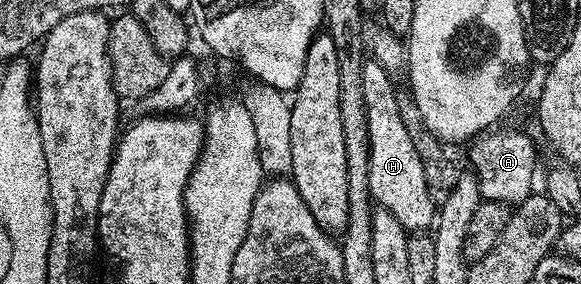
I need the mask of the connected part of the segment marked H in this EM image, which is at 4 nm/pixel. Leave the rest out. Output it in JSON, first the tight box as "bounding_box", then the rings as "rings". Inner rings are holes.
{"bounding_box":[361,61,437,232],"rings":[[[364,61],[361,68],[361,92],[365,95],[365,116],[369,124],[369,188],[372,199],[382,209],[389,211],[404,230],[423,232],[436,221],[437,203],[430,198],[425,186],[424,169],[412,141],[409,140],[408,129],[404,127],[404,121],[401,120],[396,100],[397,88],[394,88],[391,82],[393,82],[392,74],[386,71],[379,62]]]}

